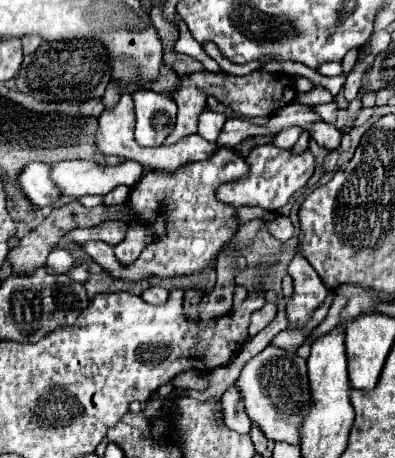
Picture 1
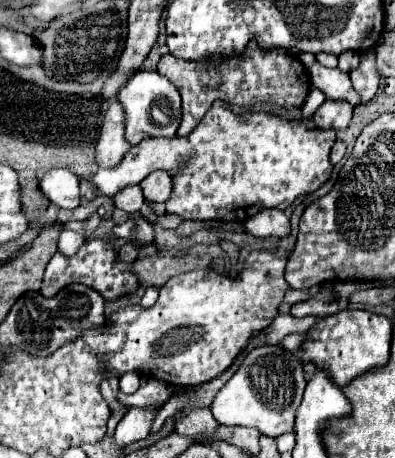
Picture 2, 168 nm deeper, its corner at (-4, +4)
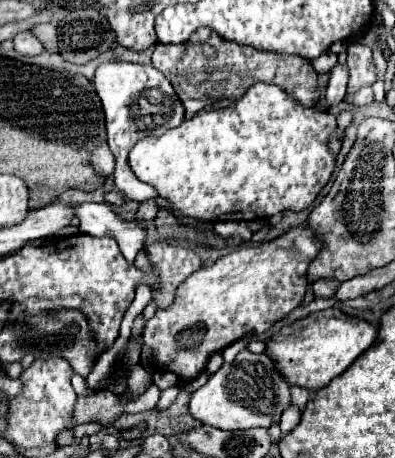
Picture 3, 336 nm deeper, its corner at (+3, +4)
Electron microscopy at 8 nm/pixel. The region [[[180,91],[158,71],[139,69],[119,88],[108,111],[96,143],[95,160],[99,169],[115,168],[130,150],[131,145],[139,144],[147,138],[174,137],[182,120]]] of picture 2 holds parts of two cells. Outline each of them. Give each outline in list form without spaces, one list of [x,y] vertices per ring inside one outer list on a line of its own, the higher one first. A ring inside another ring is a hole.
[[[145,68],[139,69],[128,79],[127,84],[116,92],[115,101],[118,101],[124,110],[125,140],[131,145],[139,144],[147,138],[174,137],[182,120],[180,91],[158,71]]]
[[[111,100],[95,147],[95,160],[99,169],[115,168],[123,160],[124,155],[131,148],[124,134],[124,110],[118,101]]]

